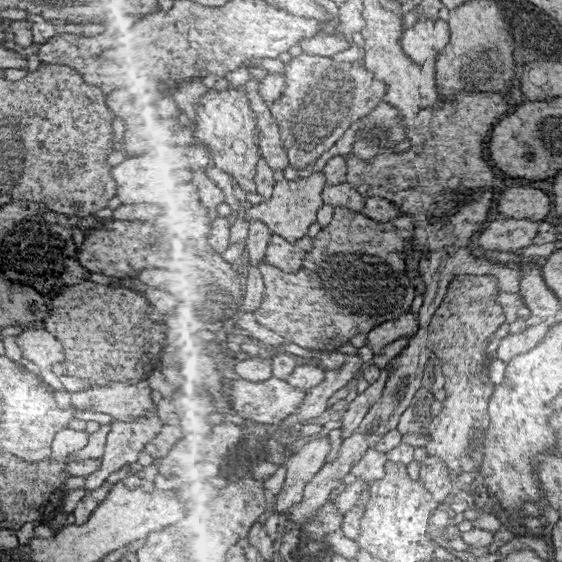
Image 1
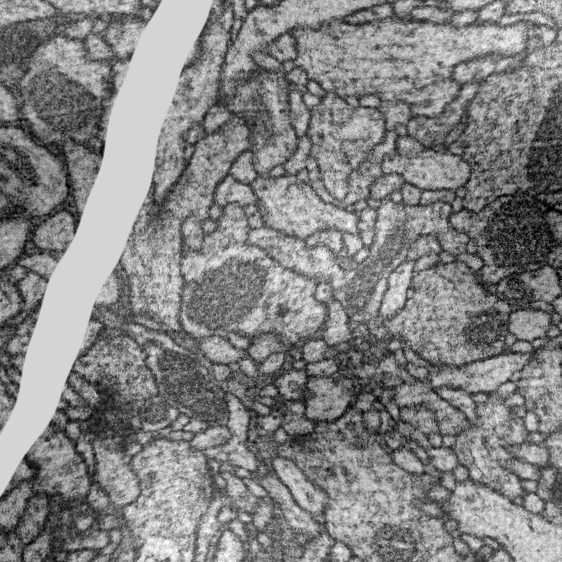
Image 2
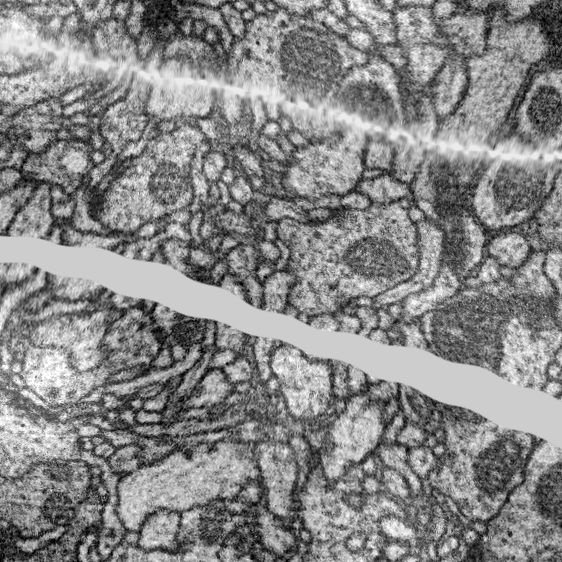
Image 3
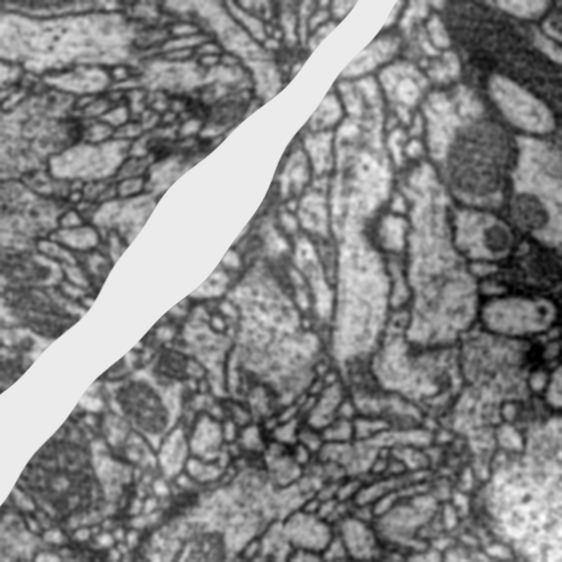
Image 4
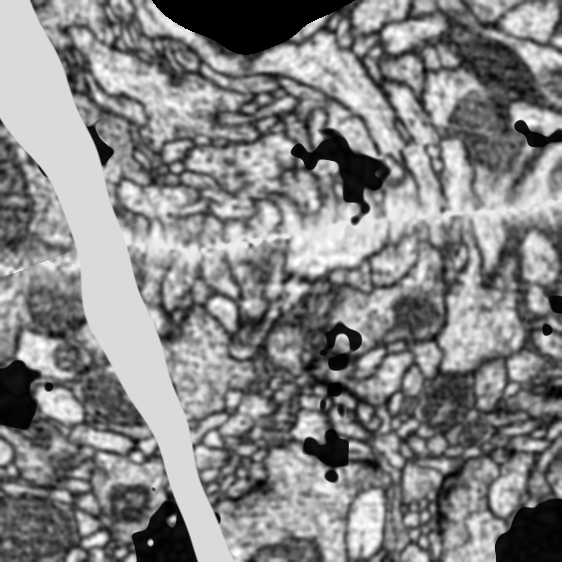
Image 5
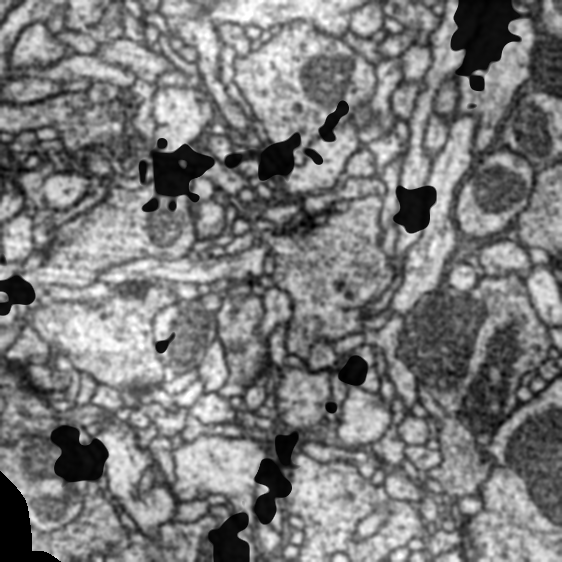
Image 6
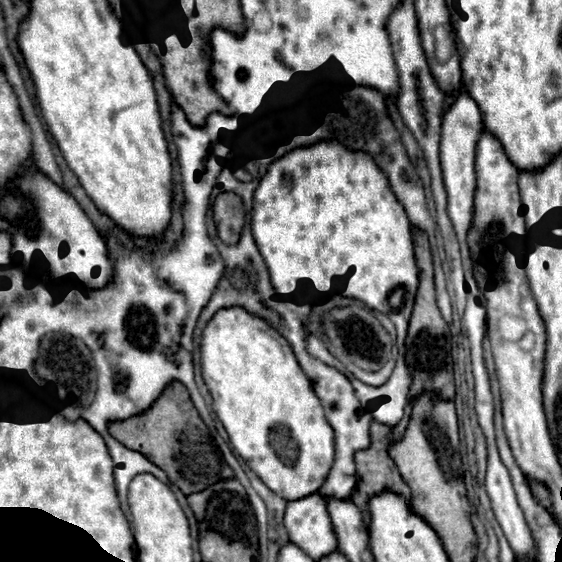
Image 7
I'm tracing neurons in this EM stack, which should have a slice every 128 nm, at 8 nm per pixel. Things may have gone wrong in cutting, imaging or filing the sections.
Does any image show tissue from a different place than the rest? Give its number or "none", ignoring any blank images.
7

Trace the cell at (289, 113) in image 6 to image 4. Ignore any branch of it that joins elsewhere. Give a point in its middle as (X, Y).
(294, 178)

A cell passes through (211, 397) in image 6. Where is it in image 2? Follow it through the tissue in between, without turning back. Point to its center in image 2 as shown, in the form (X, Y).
(483, 377)

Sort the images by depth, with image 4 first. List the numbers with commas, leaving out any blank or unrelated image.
4, 5, 2, 1, 3, 6

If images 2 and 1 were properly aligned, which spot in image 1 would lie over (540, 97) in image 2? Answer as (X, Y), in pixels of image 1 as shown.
(44, 115)

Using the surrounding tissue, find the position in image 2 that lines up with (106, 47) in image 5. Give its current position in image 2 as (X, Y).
(512, 24)

